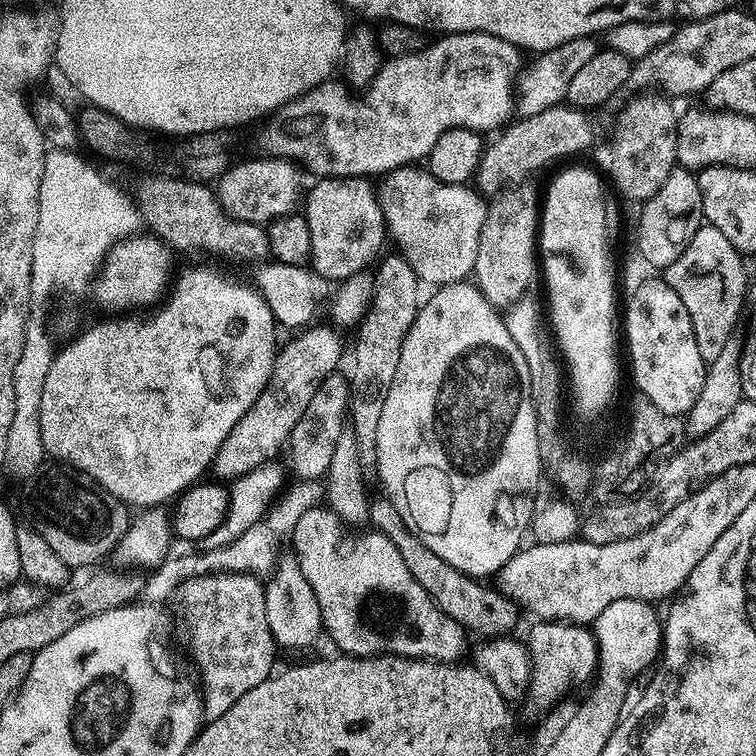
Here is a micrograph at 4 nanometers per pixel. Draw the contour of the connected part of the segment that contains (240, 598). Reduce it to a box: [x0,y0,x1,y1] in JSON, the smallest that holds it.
[180,573,278,720]

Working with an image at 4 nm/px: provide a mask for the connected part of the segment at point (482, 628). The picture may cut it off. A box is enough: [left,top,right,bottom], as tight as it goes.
[367,494,518,638]

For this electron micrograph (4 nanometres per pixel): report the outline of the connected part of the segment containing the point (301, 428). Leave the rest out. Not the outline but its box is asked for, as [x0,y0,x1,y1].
[286,370,350,480]

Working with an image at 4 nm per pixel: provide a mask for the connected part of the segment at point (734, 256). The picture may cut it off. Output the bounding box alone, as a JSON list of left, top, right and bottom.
[662,222,748,365]

